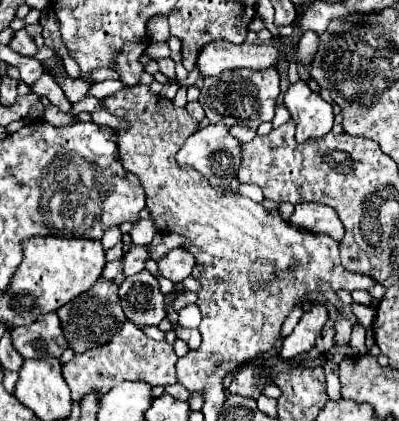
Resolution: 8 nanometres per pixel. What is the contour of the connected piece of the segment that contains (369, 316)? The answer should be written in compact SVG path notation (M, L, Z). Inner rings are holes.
M353 303L353 313L355 313L355 317L359 319L359 323L361 323L365 329L371 329L373 319L375 319L375 309L373 309L373 307L363 307L363 305Z

